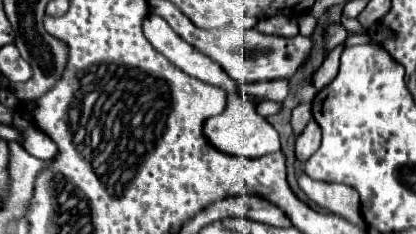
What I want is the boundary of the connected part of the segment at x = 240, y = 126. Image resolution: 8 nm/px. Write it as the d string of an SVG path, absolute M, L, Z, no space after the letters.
M237 90L229 92L227 108L219 116L211 116L205 120L203 132L217 150L221 150L225 154L241 156L241 158L259 158L259 156L269 154L269 136L279 136L277 130L263 116L257 114L255 104L241 98L241 94L237 94Z

